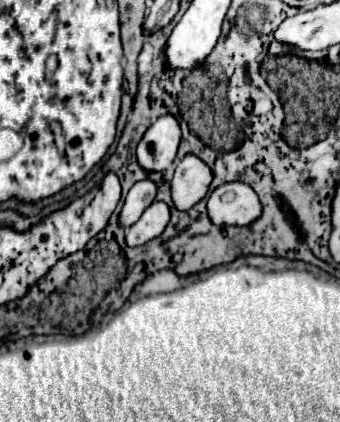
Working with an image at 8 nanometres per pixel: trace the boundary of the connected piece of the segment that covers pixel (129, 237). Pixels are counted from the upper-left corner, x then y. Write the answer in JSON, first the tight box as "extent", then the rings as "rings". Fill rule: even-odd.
{"extent":[126,202,170,246],"rings":[[[152,202],[142,218],[126,230],[126,244],[140,246],[158,238],[170,220],[170,210],[164,202]]]}

